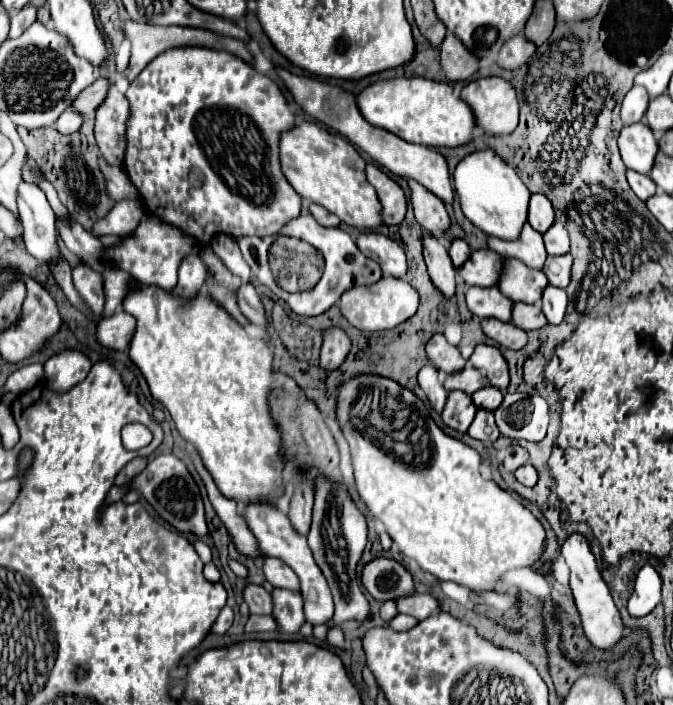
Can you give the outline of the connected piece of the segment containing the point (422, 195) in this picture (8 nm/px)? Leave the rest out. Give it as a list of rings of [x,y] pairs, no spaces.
[[[405,177],[409,185],[409,199],[415,211],[415,219],[423,225],[425,231],[441,235],[449,227],[449,215],[441,199],[437,199],[431,191],[419,185],[415,179]]]

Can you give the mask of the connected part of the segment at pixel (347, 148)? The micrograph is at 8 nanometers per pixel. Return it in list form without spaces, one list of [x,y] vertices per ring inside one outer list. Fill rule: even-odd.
[[[303,121],[293,129],[281,133],[279,163],[285,179],[303,200],[300,215],[310,214],[308,205],[317,203],[351,227],[371,229],[381,225],[381,205],[377,201],[377,193],[373,185],[365,181],[365,161],[343,137],[329,133],[317,123]]]

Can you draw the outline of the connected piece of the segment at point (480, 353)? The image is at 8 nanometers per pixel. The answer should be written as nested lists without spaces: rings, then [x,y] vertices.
[[[481,343],[481,345],[475,347],[475,351],[473,351],[473,355],[469,357],[469,361],[471,361],[473,367],[481,369],[481,371],[487,375],[487,379],[489,379],[489,383],[491,383],[493,387],[505,389],[505,387],[509,385],[507,361],[505,361],[505,357],[501,355],[501,351],[499,351],[497,347]]]

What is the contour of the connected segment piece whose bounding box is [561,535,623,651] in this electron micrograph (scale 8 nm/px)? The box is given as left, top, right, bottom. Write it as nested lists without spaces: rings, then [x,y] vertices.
[[[583,535],[567,537],[567,541],[563,543],[561,555],[565,557],[565,561],[571,569],[571,591],[573,591],[579,615],[581,615],[581,625],[583,625],[585,637],[591,641],[593,647],[597,647],[601,651],[611,651],[623,639],[623,621],[621,621],[619,609],[613,603],[607,583],[603,581],[603,577],[597,569],[597,563],[589,549],[587,539]]]

